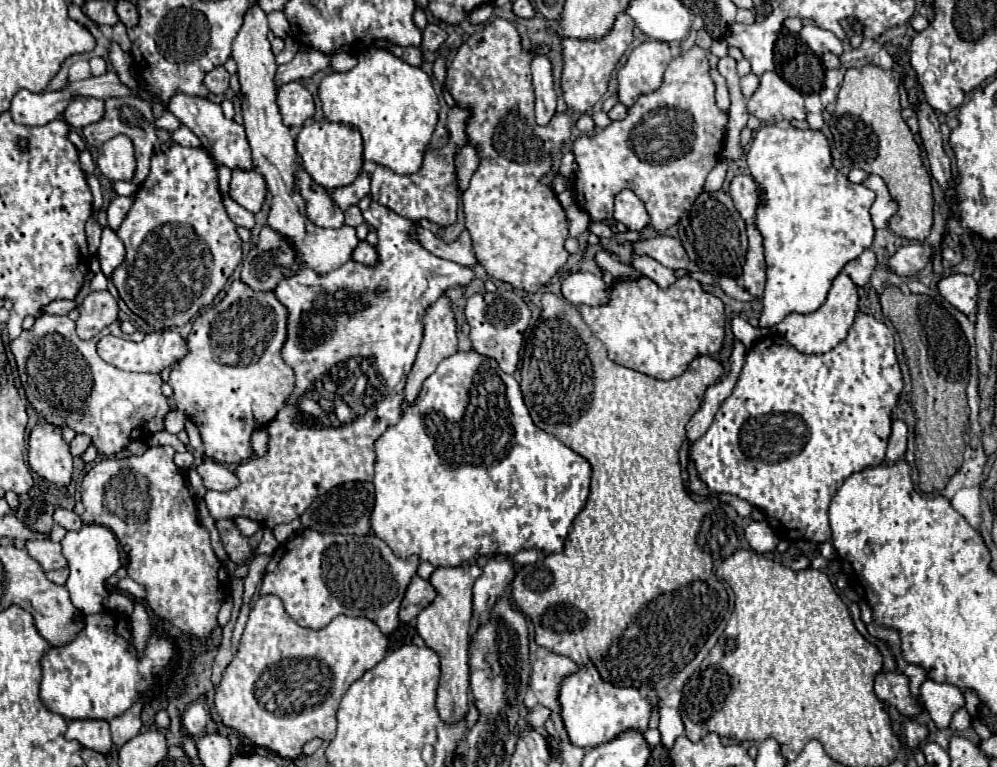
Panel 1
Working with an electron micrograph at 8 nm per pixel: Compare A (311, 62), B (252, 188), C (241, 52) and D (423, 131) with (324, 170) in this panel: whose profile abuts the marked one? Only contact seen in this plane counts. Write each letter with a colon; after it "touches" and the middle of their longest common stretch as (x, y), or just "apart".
A: apart
B: apart
C: touches (295, 150)
D: touches (353, 127)

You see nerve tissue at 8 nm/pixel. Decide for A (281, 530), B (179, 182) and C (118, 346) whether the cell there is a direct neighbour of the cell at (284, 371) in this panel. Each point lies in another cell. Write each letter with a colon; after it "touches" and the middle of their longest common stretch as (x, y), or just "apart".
A: apart
B: touches (202, 310)
C: touches (184, 355)

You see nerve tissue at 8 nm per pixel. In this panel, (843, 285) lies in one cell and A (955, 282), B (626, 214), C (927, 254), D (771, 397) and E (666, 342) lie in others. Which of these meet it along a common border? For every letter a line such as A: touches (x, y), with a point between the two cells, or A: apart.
A: apart
B: apart
C: apart
D: touches (814, 353)
E: apart

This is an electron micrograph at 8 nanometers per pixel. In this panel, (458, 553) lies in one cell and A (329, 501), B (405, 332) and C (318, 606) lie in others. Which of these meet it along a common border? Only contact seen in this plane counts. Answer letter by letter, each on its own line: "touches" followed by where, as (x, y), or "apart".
A: touches (373, 506)
B: touches (375, 444)
C: touches (391, 548)

